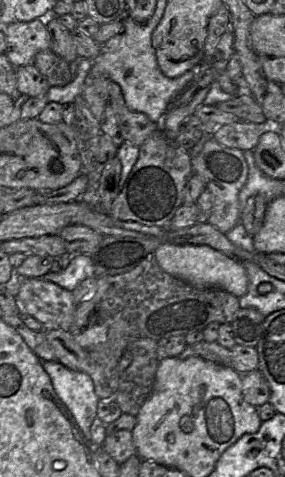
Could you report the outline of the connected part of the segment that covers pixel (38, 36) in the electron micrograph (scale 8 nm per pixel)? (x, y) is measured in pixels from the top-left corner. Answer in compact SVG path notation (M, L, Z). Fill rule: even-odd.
M45 19L11 23L3 31L6 36L4 55L16 68L34 64L38 53L50 49Z

